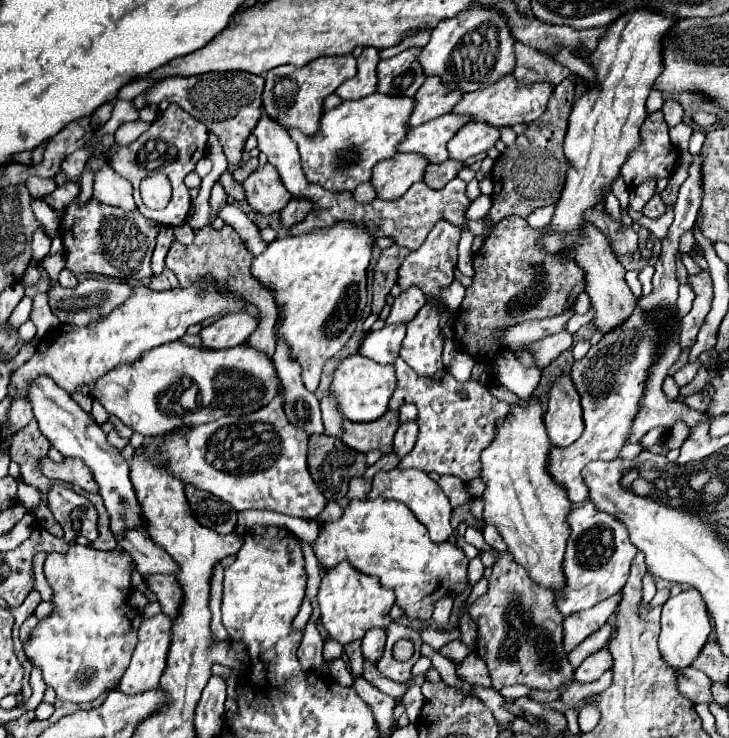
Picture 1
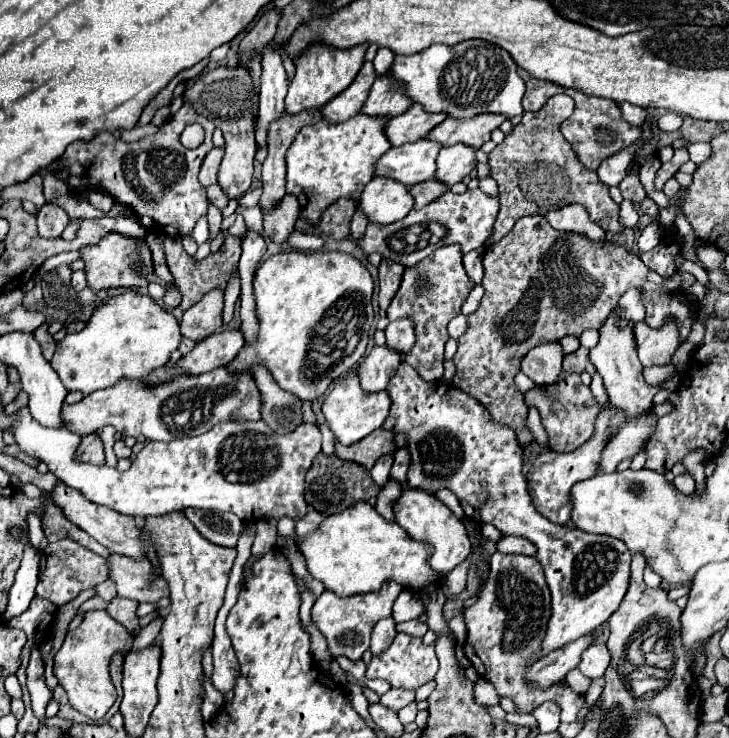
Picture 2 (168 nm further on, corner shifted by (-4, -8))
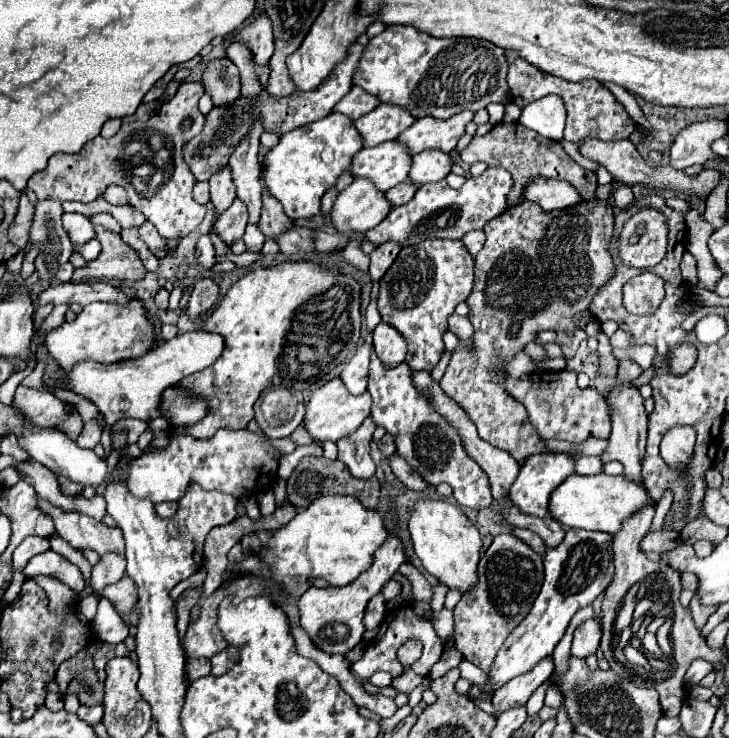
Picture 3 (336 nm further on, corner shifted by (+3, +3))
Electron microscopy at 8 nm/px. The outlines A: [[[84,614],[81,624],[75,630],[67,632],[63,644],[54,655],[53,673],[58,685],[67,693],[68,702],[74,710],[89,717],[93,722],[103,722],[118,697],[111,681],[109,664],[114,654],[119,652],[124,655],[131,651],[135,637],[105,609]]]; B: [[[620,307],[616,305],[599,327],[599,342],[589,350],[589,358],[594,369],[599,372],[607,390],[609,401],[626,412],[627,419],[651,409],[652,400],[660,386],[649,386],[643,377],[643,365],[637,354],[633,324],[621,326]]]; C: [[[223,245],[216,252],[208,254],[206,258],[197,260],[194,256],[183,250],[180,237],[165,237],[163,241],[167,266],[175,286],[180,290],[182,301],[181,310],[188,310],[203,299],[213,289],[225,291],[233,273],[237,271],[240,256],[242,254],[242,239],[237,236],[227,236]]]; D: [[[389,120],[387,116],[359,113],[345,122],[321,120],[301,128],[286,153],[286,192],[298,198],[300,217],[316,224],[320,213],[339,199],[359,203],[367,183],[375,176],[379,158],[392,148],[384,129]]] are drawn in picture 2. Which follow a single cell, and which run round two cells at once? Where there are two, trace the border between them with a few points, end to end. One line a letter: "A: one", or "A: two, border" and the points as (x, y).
A: one
B: one
C: one
D: one

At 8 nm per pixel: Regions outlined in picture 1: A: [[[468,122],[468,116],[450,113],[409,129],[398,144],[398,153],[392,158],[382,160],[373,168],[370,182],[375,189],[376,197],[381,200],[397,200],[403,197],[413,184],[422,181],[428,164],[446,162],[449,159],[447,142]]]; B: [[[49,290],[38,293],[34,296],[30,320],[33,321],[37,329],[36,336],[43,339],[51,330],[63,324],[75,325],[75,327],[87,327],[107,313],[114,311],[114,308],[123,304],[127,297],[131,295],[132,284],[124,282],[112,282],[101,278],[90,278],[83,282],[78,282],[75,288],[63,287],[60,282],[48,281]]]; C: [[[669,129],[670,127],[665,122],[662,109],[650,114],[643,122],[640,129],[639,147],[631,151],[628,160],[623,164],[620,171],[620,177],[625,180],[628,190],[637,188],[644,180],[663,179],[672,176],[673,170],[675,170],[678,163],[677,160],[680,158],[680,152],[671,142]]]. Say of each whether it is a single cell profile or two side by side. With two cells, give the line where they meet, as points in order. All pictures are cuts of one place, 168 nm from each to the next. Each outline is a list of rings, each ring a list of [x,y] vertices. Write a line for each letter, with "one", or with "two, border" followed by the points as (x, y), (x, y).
A: two, border (398, 153), (418, 153), (430, 163)
B: two, border (46, 292), (47, 303), (52, 313), (61, 322)
C: one

